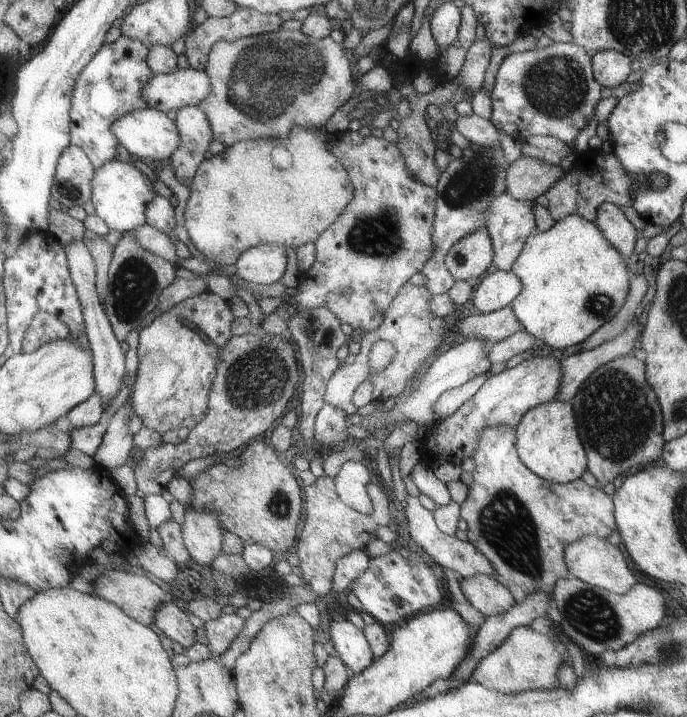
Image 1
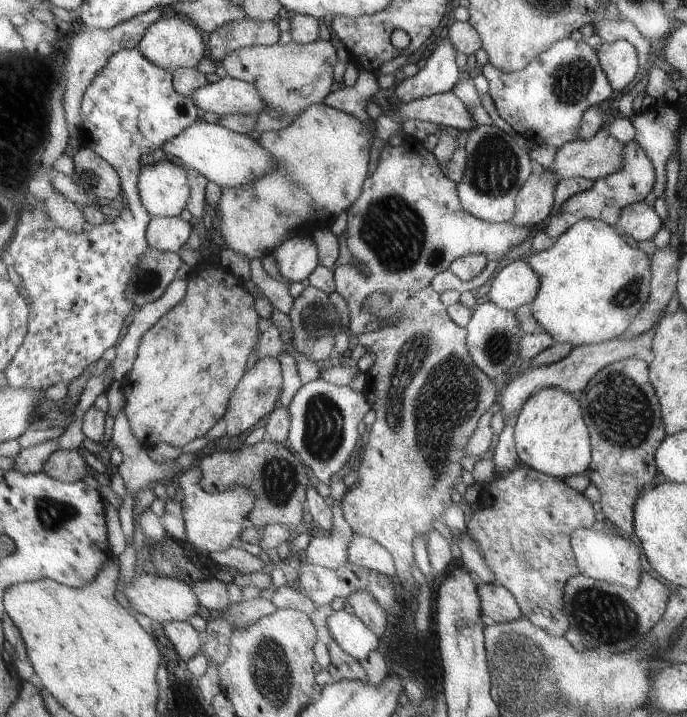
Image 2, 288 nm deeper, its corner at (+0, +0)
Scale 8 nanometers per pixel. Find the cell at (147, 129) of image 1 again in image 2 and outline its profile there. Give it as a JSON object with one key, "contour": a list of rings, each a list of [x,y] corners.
{"contour":[[[209,122],[193,124],[185,132],[181,132],[181,136],[167,142],[163,146],[163,152],[167,154],[167,158],[181,162],[187,170],[197,170],[221,188],[245,188],[279,170],[279,162],[275,160],[273,152],[269,152],[269,148],[265,148],[259,140],[233,132],[227,126]]]}

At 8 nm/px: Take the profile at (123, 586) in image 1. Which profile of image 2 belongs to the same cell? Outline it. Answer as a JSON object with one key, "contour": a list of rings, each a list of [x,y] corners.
{"contour":[[[143,574],[135,578],[127,588],[123,588],[127,600],[131,602],[131,608],[137,614],[145,614],[149,620],[169,624],[169,622],[187,622],[191,616],[199,614],[201,600],[197,592],[193,590],[193,582],[185,582],[179,578],[165,578],[155,574]]]}

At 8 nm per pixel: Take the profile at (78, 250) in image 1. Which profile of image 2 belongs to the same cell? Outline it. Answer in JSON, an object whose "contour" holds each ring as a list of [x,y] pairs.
{"contour":[[[55,190],[55,196],[49,198],[47,202],[43,202],[43,208],[57,220],[57,224],[61,224],[63,228],[71,230],[71,232],[83,232],[83,226],[87,222],[87,216],[83,212],[83,208],[69,200],[63,192]]]}

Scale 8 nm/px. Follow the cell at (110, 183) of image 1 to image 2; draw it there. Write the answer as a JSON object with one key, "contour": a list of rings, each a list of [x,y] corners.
{"contour":[[[173,158],[151,162],[143,168],[139,190],[153,218],[179,218],[191,196],[187,168]]]}

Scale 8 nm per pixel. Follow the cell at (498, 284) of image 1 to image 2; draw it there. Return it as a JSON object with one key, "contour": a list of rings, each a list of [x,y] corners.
{"contour":[[[521,258],[503,266],[491,282],[489,302],[497,304],[501,310],[515,312],[523,304],[531,304],[535,300],[541,286],[539,274],[531,268],[531,264]]]}

